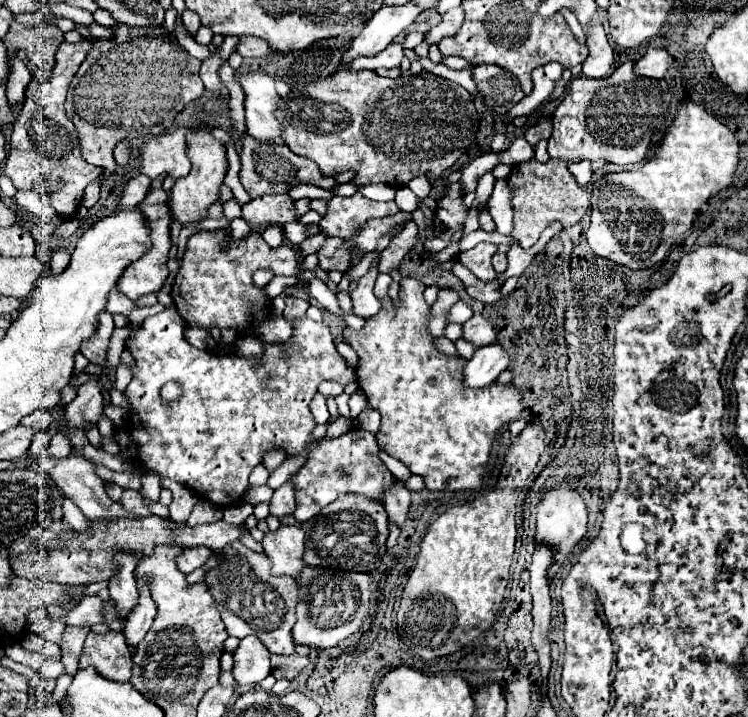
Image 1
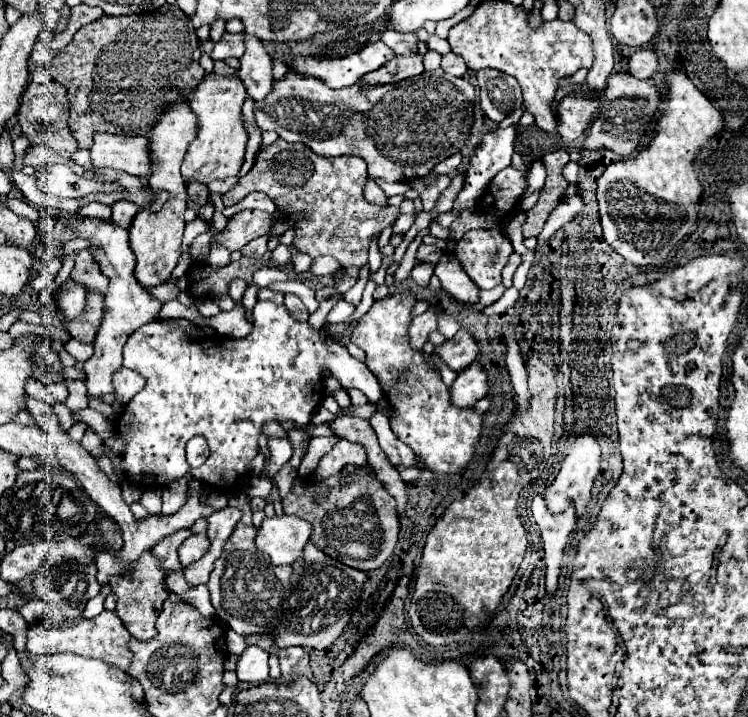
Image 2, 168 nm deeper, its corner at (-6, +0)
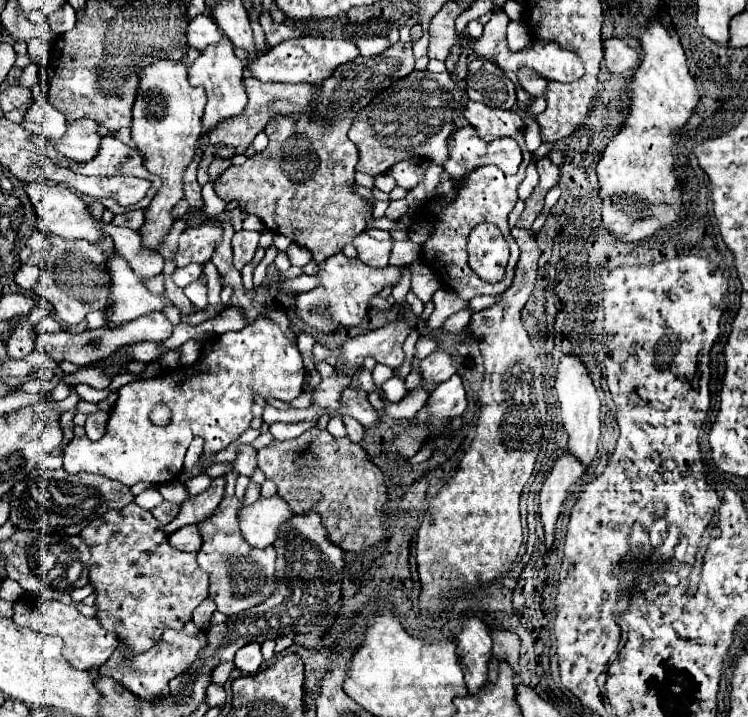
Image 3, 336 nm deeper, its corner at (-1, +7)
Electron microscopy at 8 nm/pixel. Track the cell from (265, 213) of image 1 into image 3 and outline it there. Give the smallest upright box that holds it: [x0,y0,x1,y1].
[175,226,223,266]

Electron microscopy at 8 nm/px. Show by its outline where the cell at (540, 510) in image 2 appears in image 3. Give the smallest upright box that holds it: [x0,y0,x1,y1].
[539,452,583,548]

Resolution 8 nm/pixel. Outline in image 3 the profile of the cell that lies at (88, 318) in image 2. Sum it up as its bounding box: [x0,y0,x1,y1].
[35,236,113,326]

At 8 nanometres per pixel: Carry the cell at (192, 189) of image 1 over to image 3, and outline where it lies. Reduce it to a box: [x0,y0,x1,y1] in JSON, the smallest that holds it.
[189,40,247,134]

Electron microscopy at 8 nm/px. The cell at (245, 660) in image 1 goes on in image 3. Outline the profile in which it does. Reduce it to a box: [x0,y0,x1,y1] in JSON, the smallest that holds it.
[235,642,263,674]

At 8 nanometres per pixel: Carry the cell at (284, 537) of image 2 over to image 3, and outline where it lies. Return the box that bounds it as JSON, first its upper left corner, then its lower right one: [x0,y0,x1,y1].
[241,494,295,548]

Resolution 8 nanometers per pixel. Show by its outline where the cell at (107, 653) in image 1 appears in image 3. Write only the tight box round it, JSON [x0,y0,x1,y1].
[13,600,119,670]

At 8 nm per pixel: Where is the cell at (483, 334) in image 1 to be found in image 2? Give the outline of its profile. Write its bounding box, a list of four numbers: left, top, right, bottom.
[434,329,480,373]

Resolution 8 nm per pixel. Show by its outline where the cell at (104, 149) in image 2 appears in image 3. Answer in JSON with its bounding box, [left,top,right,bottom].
[33,118,103,162]

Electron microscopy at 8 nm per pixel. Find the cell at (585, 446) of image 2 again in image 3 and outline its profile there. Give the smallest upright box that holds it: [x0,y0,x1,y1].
[555,356,599,468]

